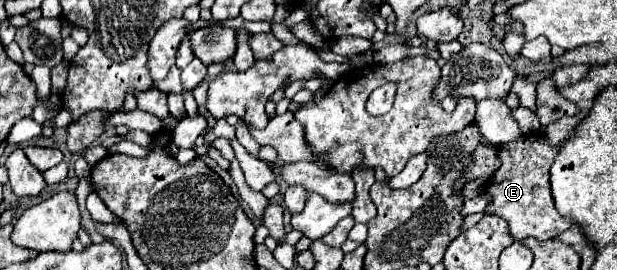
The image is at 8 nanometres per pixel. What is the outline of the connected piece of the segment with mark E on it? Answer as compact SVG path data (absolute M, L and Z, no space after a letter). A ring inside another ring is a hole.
M544 132L524 134L514 142L496 146L500 168L486 182L484 194L490 196L490 204L484 208L484 214L496 214L504 218L510 226L510 234L516 240L530 236L536 240L550 240L572 226L554 208L554 198L550 192L550 166L558 156L560 146L562 142L552 146Z

